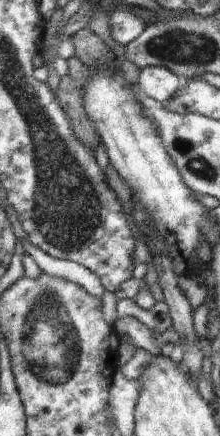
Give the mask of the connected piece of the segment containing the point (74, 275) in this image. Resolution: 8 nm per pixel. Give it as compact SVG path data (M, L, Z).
M18 240L18 242L23 244L26 254L35 260L43 273L78 284L87 293L97 298L102 298L107 292L95 272L91 272L89 268L85 268L73 260L53 258L29 241Z

